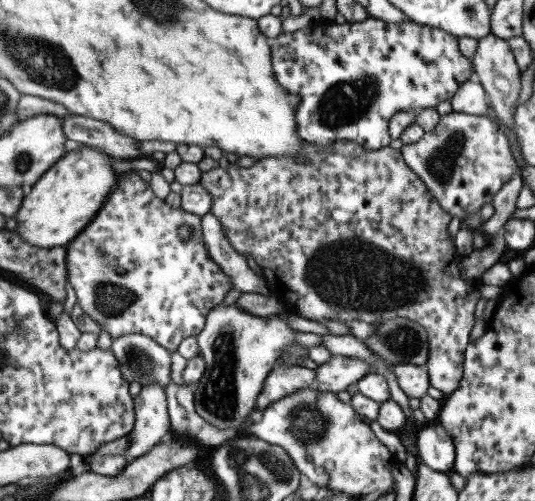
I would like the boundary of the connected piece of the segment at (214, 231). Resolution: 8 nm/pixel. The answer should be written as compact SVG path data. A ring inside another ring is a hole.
M207 213L201 217L200 230L209 258L230 278L230 286L241 293L270 294L263 278L248 268L245 258L229 244L219 218Z

